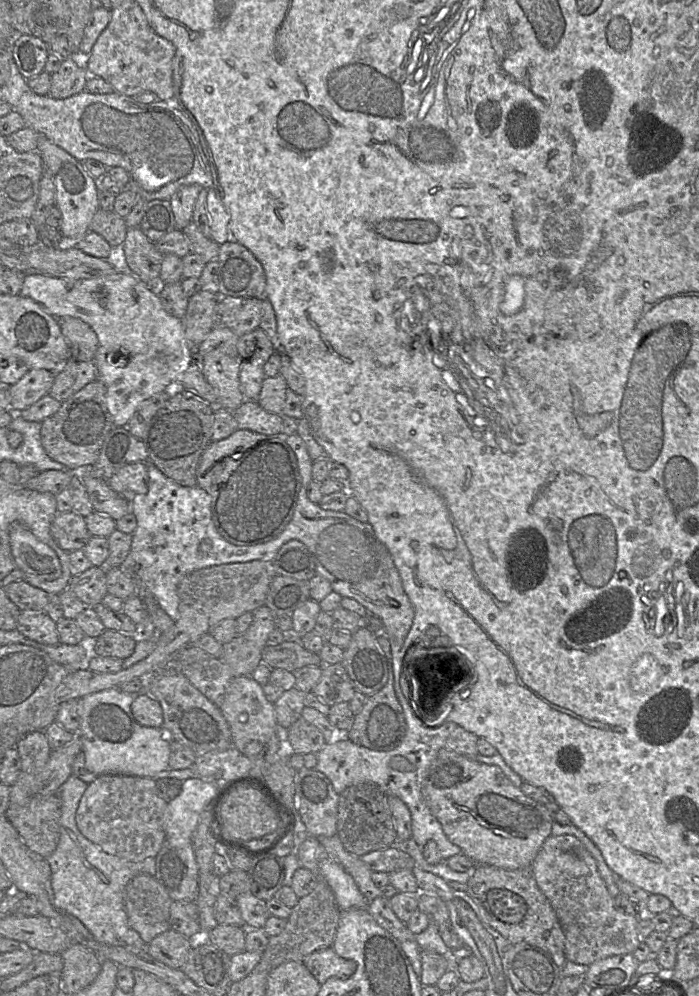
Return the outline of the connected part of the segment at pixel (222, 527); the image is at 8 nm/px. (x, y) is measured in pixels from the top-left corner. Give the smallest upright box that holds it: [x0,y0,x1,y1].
[196,428,302,546]

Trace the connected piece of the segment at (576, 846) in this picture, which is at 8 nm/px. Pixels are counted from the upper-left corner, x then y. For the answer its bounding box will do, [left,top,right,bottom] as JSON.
[531,835,641,966]

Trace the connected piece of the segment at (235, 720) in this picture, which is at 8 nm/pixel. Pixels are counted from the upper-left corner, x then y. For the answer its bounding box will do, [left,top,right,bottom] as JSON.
[220,676,279,758]

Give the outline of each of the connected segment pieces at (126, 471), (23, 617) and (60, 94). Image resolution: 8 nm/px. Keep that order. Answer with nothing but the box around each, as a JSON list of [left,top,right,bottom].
[[108,462,148,501],[17,611,60,644],[49,58,88,99]]

